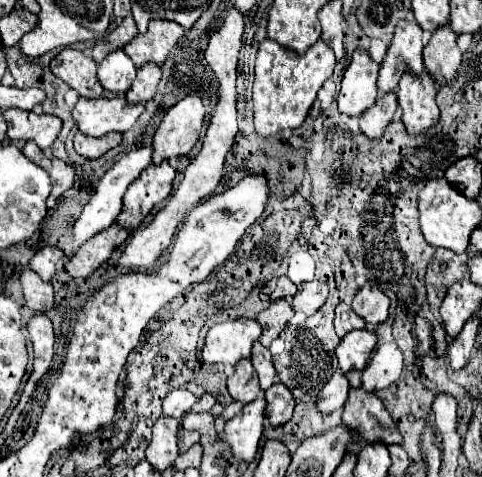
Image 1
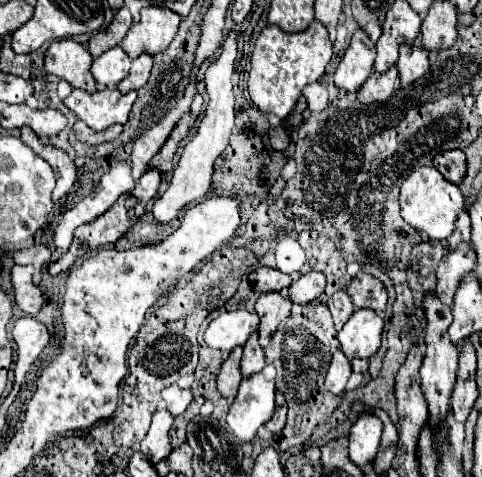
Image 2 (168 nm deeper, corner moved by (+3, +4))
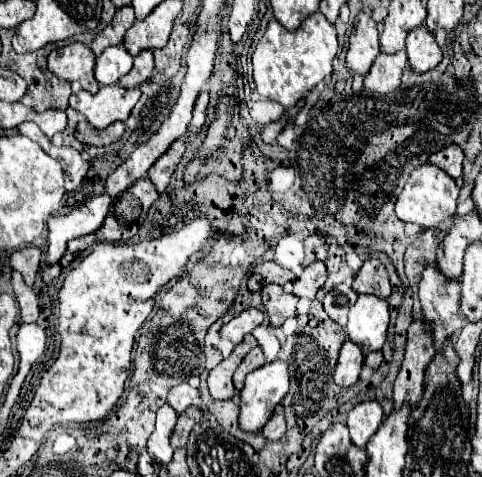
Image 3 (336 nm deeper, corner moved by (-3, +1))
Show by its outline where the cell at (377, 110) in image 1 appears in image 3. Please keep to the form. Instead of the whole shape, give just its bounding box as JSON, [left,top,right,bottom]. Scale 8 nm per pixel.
[365,51,407,93]

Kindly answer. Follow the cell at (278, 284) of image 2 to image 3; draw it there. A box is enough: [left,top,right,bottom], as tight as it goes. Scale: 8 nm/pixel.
[249,261,295,291]

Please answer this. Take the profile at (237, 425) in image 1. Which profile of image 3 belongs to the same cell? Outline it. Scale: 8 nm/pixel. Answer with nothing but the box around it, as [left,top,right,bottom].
[239,361,289,431]

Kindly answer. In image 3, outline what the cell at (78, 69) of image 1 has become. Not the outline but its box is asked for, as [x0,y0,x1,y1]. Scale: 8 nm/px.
[47,43,99,93]

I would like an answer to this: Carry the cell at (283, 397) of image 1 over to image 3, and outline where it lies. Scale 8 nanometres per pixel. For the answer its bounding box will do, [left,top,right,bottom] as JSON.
[261,405,285,441]

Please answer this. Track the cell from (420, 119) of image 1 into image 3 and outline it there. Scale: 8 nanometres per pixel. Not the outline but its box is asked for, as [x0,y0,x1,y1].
[407,27,441,71]

